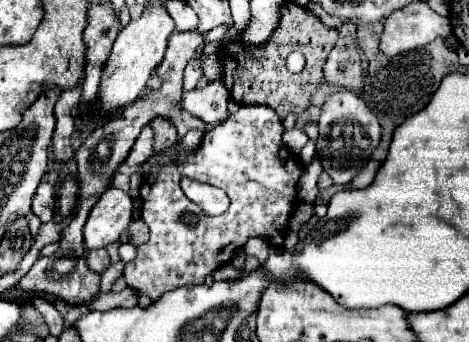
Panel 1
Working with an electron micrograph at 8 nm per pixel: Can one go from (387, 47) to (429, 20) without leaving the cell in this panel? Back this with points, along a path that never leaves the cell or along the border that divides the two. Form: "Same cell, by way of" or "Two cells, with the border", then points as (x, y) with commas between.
Same cell, by way of (409, 37)

